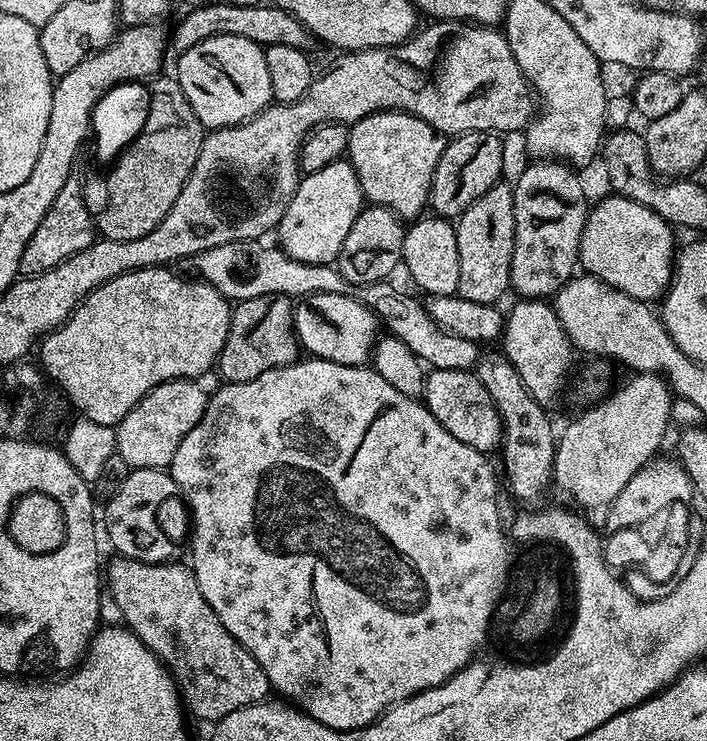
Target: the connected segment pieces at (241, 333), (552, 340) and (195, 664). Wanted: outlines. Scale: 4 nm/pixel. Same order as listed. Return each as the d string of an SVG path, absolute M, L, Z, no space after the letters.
M259 296L241 300L233 307L230 330L220 351L218 372L229 384L246 382L258 378L266 370L294 364L301 359L302 349L296 338L296 327L292 321L294 304L287 296Z
M520 298L515 301L517 304L513 306L512 313L507 313L504 330L502 335L502 354L514 366L514 370L518 370L518 374L522 378L522 382L526 386L526 390L530 390L530 394L539 404L551 406L556 399L564 392L564 387L569 387L570 377L573 375L572 368L572 352L574 353L574 345L572 340L566 334L566 330L562 326L562 322L558 318L555 307L551 303L545 302L543 299L530 300Z
M122 554L116 557L117 560L109 559L106 564L107 595L118 602L118 610L122 610L124 615L123 623L172 673L182 703L191 715L193 712L200 720L215 722L226 718L226 714L234 714L234 710L242 710L242 706L261 703L267 697L264 695L269 695L270 685L266 674L250 653L226 630L226 626L218 622L218 614L214 614L214 610L210 610L210 602L202 598L196 575L187 563L147 564Z

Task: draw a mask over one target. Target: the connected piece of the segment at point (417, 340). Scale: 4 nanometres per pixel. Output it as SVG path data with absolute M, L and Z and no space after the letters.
M388 280L378 282L366 282L355 285L354 295L358 302L362 302L376 316L377 321L386 327L387 335L398 338L414 350L416 357L429 369L445 368L446 370L471 369L478 360L478 344L467 341L466 338L456 337L447 332L427 312L425 305L414 297L407 296L400 288L395 288Z

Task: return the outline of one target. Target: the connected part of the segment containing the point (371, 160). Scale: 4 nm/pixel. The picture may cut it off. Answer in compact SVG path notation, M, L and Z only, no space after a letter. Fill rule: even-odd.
M375 112L349 127L346 159L358 174L360 188L369 205L389 208L401 218L416 218L429 207L430 186L438 158L442 158L444 153L445 143L441 133L435 132L430 125L422 122L422 118L411 116L409 112Z

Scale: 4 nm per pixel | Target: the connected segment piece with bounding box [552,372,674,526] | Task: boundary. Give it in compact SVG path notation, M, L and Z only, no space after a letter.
M637 372L631 378L633 380L625 388L617 387L603 400L585 407L588 409L577 420L570 421L558 432L556 457L552 463L554 488L556 484L558 491L565 492L577 504L575 507L579 515L593 526L607 525L614 498L618 498L618 494L622 494L622 486L626 486L626 482L630 482L630 478L634 478L634 474L638 474L638 470L659 453L656 451L668 432L674 401L672 389L663 376L655 372Z

